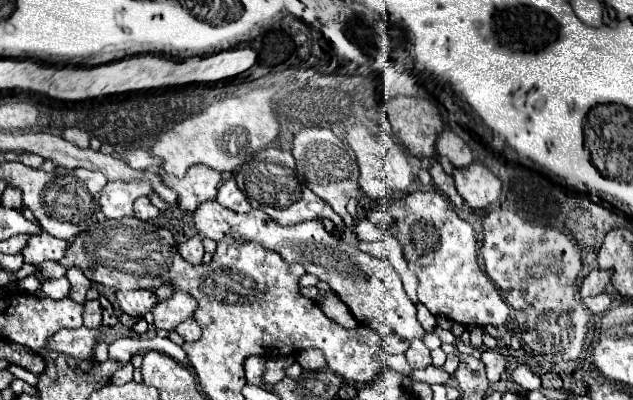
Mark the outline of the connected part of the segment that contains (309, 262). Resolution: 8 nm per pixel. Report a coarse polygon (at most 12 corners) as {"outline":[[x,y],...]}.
{"outline":[[216,201],[194,211],[202,237],[232,233],[300,261],[404,353],[424,335],[394,267],[320,221],[282,227]]}

